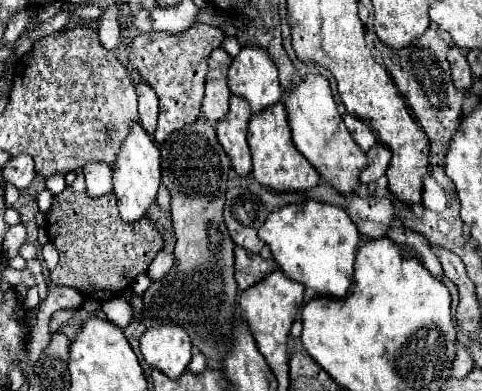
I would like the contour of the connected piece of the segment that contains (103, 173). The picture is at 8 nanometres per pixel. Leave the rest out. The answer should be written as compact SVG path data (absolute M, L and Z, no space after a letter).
M88 162L82 172L86 176L88 196L104 196L112 192L112 166L104 162Z

